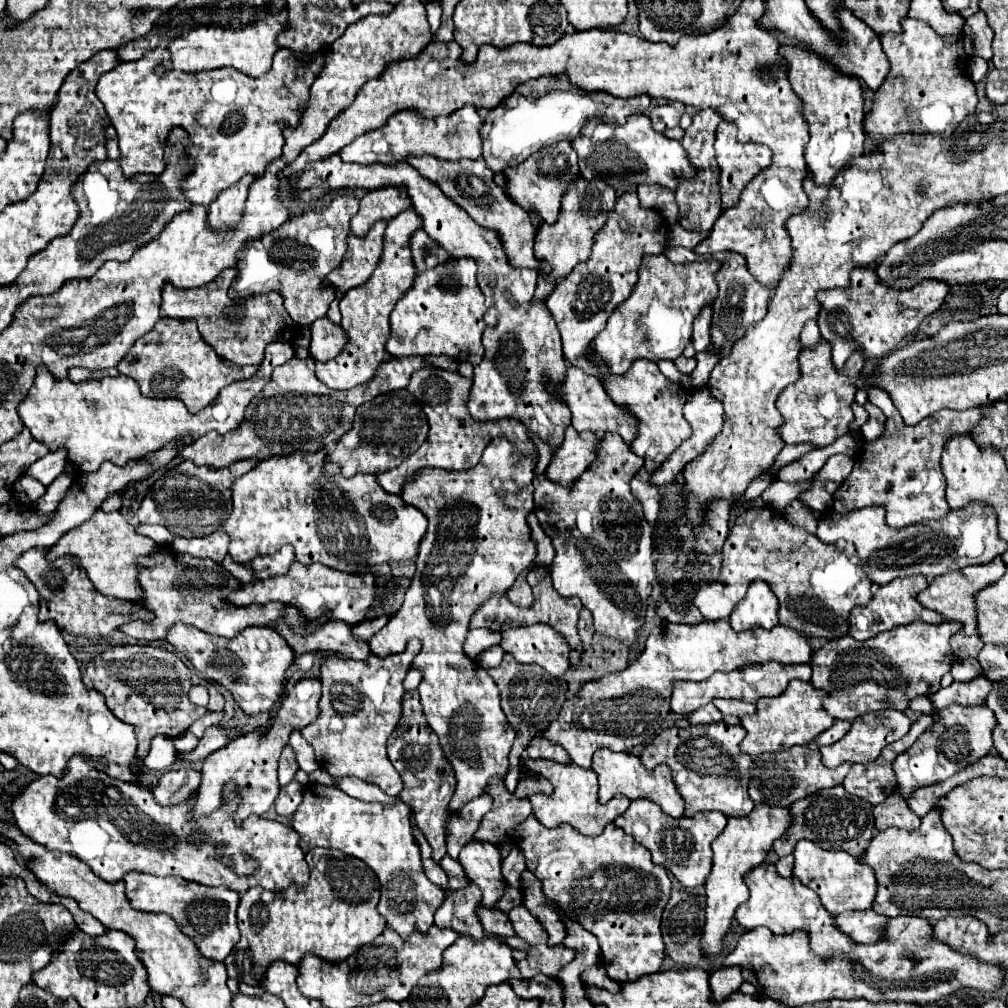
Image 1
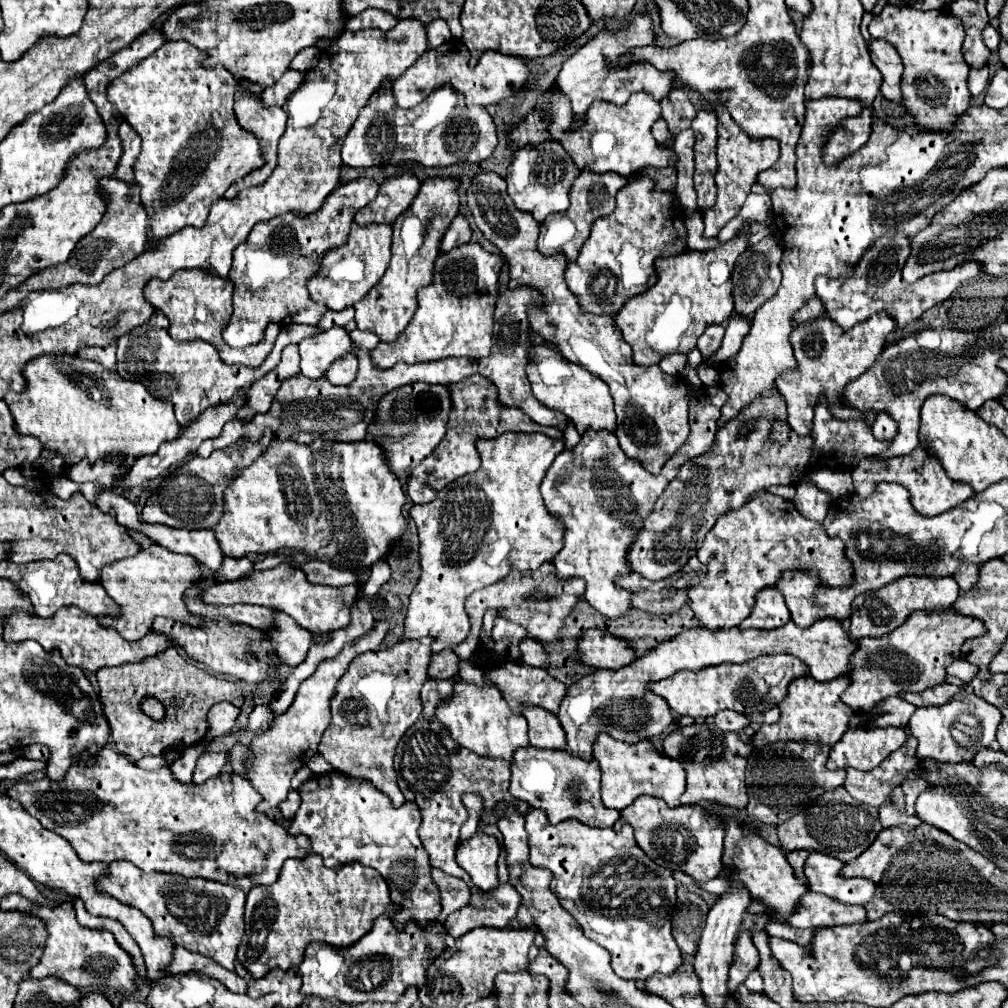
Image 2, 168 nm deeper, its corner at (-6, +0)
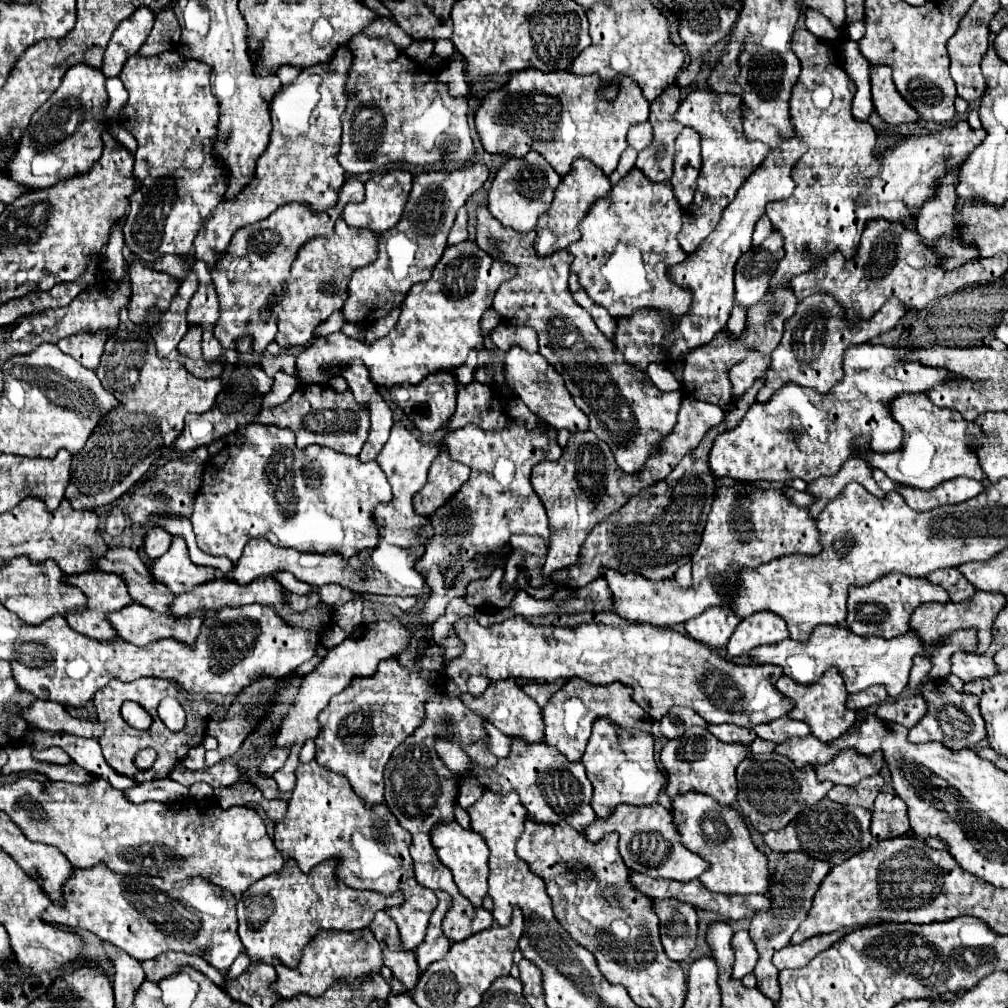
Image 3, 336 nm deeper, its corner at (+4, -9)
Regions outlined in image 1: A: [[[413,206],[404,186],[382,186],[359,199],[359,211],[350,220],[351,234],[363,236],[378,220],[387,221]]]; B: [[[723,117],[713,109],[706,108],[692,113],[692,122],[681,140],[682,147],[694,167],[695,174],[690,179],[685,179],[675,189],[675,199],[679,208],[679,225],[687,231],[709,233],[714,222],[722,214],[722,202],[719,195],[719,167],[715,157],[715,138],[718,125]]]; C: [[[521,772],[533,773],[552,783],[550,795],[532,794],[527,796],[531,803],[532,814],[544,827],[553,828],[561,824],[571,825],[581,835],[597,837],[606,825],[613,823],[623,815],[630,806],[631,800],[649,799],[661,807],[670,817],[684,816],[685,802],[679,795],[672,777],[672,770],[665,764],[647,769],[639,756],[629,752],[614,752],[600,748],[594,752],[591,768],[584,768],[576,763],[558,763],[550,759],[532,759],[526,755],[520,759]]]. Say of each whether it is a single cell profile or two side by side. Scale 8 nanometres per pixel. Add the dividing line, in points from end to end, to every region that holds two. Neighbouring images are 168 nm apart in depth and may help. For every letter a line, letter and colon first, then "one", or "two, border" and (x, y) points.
A: one
B: one
C: two, border (591, 767), (597, 777), (598, 800), (601, 803), (608, 802), (619, 793), (631, 799)

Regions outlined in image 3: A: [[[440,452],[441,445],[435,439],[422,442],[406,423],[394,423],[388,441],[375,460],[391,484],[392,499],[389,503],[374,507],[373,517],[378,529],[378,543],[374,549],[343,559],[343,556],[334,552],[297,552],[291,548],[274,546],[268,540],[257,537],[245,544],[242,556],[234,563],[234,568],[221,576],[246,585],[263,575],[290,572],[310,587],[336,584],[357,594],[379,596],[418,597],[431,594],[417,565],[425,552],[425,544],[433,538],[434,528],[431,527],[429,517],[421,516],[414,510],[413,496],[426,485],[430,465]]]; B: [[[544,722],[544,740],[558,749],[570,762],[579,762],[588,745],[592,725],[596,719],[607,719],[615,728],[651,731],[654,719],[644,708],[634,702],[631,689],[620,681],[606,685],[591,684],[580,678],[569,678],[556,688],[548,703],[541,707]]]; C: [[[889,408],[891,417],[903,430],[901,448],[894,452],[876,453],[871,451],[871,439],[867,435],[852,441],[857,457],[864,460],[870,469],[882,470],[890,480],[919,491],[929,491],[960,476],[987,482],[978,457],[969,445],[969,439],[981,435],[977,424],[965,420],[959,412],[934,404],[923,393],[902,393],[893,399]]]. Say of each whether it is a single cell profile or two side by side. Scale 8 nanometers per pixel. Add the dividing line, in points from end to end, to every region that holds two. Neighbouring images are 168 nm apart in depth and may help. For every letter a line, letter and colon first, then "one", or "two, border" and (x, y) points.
A: one
B: one
C: one

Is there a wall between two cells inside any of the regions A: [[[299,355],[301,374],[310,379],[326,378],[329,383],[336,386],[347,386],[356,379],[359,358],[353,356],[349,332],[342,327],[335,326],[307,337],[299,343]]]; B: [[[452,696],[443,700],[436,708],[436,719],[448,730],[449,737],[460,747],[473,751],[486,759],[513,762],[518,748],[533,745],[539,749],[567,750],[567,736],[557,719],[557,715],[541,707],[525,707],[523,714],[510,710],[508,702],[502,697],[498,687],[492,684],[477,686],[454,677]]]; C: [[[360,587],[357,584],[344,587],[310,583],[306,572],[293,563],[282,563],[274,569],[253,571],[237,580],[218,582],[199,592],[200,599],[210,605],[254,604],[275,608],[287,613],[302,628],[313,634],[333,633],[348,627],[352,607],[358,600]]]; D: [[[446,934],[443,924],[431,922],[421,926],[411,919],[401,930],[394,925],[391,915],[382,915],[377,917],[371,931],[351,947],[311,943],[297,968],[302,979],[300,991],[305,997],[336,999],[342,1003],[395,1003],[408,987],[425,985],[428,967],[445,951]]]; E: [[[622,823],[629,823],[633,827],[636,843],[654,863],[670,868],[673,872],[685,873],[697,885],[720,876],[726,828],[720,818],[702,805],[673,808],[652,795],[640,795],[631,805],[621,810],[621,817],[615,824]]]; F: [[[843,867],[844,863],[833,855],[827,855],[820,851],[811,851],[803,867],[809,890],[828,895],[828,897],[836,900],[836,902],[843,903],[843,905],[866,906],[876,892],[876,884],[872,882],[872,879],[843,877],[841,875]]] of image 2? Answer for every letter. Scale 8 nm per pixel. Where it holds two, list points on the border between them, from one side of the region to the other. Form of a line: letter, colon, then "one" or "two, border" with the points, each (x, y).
A: two, border (351, 353), (337, 358), (325, 370), (325, 377)
B: two, border (523, 714), (528, 725), (529, 744)
C: one
D: one
E: one
F: one

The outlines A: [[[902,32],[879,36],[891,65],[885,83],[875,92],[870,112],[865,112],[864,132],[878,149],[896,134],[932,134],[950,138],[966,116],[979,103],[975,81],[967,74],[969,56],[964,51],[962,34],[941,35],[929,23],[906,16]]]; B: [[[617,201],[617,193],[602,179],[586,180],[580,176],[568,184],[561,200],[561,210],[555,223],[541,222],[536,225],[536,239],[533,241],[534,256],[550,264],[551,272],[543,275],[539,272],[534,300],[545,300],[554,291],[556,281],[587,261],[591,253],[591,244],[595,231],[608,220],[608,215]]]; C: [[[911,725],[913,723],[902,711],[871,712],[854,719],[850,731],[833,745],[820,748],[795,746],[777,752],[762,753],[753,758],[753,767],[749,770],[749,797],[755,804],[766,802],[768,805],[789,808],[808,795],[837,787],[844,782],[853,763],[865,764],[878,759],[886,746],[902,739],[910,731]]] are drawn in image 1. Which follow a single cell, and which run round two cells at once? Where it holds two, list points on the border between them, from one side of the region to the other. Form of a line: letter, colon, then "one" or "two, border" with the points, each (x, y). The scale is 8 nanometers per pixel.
A: one
B: one
C: two, border (819, 748), (820, 759), (825, 766), (834, 767), (845, 761), (849, 761), (852, 764)

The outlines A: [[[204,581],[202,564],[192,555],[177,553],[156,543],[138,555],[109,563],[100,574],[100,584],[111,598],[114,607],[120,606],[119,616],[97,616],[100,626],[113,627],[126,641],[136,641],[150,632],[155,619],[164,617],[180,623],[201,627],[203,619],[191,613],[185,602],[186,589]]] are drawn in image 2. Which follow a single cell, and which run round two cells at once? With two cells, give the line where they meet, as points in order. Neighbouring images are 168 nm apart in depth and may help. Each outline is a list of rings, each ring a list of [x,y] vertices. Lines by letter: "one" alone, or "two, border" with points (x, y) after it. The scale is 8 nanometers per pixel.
A: one

